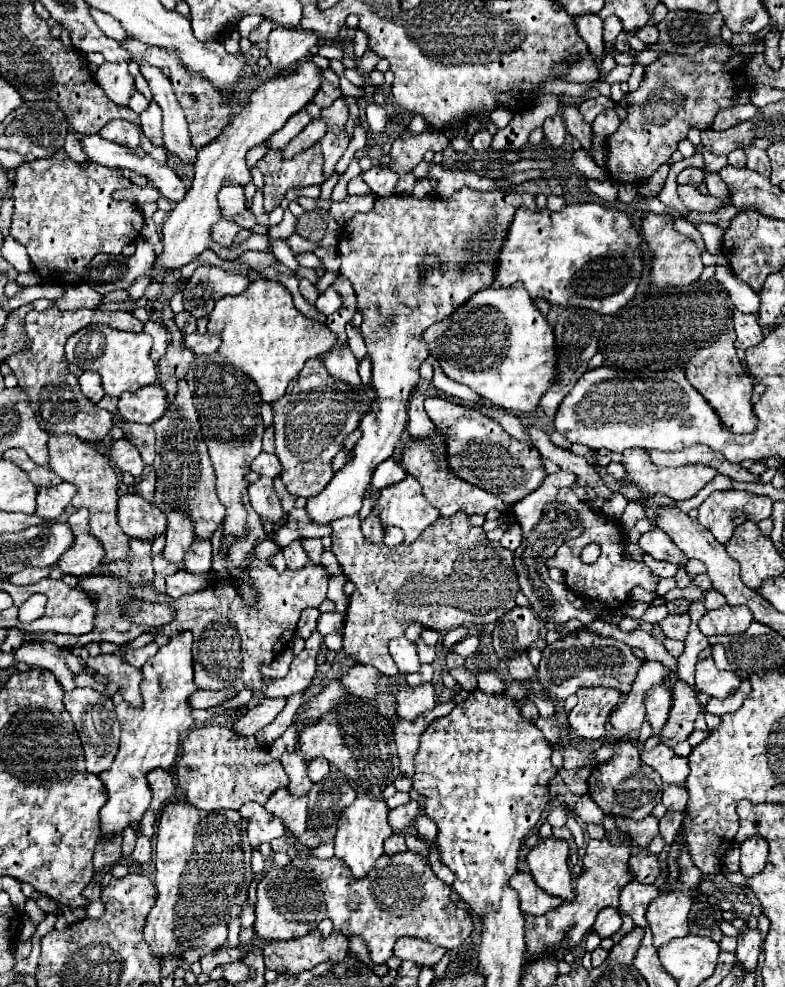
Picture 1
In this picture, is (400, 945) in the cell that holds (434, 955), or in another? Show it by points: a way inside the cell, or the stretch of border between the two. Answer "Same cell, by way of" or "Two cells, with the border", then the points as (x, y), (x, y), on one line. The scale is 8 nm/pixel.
Same cell, by way of (417, 955)

